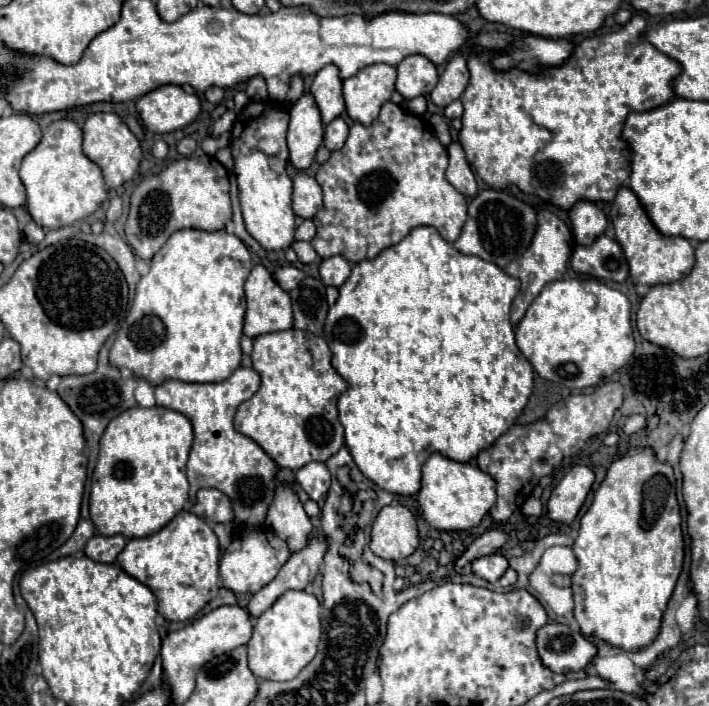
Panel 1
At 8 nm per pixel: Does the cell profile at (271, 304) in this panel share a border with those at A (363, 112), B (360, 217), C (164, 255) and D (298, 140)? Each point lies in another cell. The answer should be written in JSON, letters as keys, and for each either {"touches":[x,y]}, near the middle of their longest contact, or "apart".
{"A":"apart","B":"apart","C":{"touches":[245,300]},"D":"apart"}

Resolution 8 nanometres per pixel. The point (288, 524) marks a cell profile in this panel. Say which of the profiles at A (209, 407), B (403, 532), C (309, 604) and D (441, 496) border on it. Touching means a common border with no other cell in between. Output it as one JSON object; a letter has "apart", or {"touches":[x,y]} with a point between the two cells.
{"A":{"touches":[270,504]},"B":"apart","C":"apart","D":"apart"}

